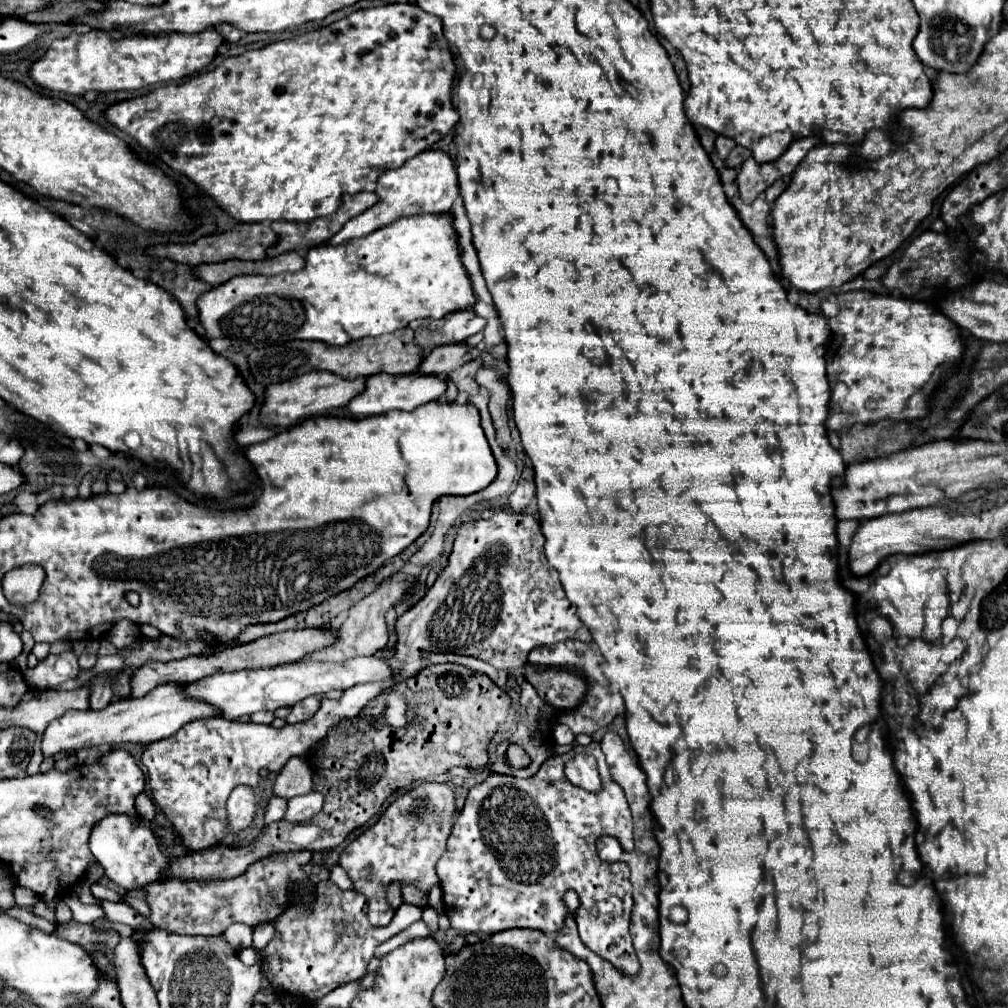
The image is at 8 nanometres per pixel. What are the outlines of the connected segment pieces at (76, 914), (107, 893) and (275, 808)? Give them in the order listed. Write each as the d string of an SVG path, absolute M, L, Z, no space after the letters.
M68 893L63 897L63 901L72 911L73 920L83 924L91 924L99 918L103 918L104 911L101 906L83 904L75 893Z
M105 877L101 879L103 879L101 881L102 883L94 883L90 886L90 890L93 896L98 899L106 899L112 902L121 902L121 896L116 891L111 889L109 886L110 884L105 883L111 881L108 881L108 879Z
M271 796L267 802L267 808L265 808L265 822L281 820L285 810L287 810L287 800L283 800L279 796Z

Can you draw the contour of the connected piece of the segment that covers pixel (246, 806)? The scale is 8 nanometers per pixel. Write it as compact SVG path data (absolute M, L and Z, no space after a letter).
M237 786L227 800L227 830L229 834L243 832L255 816L257 798L251 786Z

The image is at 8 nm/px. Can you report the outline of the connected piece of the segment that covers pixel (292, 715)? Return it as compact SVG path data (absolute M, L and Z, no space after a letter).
M309 696L307 700L301 700L299 704L295 704L289 712L289 716L285 718L287 724L297 724L297 722L305 722L309 720L317 710L319 710L321 698L319 696Z

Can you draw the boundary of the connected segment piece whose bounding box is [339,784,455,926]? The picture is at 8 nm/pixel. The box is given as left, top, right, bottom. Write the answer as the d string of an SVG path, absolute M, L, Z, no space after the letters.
M421 784L405 796L399 796L379 818L375 826L355 838L341 854L339 866L355 882L355 890L367 896L369 922L387 926L395 910L387 904L385 888L391 882L401 882L403 902L421 906L427 892L439 884L435 874L437 860L445 854L445 844L455 822L455 794L449 784Z

